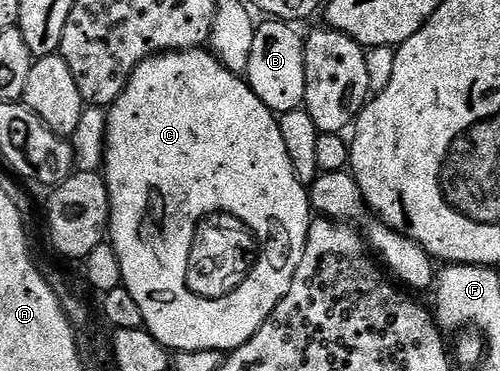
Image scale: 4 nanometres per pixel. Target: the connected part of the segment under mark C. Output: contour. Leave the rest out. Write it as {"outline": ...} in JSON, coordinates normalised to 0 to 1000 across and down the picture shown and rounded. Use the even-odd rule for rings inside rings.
{"outline":[[[408,129],[388,135],[348,135],[332,146],[310,146],[296,156],[260,205],[246,248],[212,296],[208,342],[208,434],[204,439],[208,493],[216,501],[216,606],[220,658],[236,679],[236,712],[244,712],[244,768],[268,798],[276,830],[284,830],[286,887],[298,889],[310,911],[338,946],[362,943],[446,943],[462,949],[476,941],[556,830],[564,798],[580,787],[580,755],[588,755],[588,733],[596,722],[596,701],[604,701],[604,679],[612,668],[612,636],[628,585],[618,504],[604,499],[596,474],[588,474],[588,442],[580,442],[580,410],[572,410],[572,388],[564,380],[560,321],[546,307],[524,270],[516,270],[510,248],[498,237],[482,202],[460,194],[434,159],[430,146]],[[414,566],[472,566],[480,588],[496,588],[510,620],[520,620],[520,642],[528,642],[528,706],[512,717],[512,739],[504,739],[504,760],[488,760],[480,771],[480,792],[464,792],[464,803],[448,803],[448,814],[392,814],[376,782],[368,782],[368,695],[376,695],[376,652],[384,633],[384,606],[400,577]]]}

